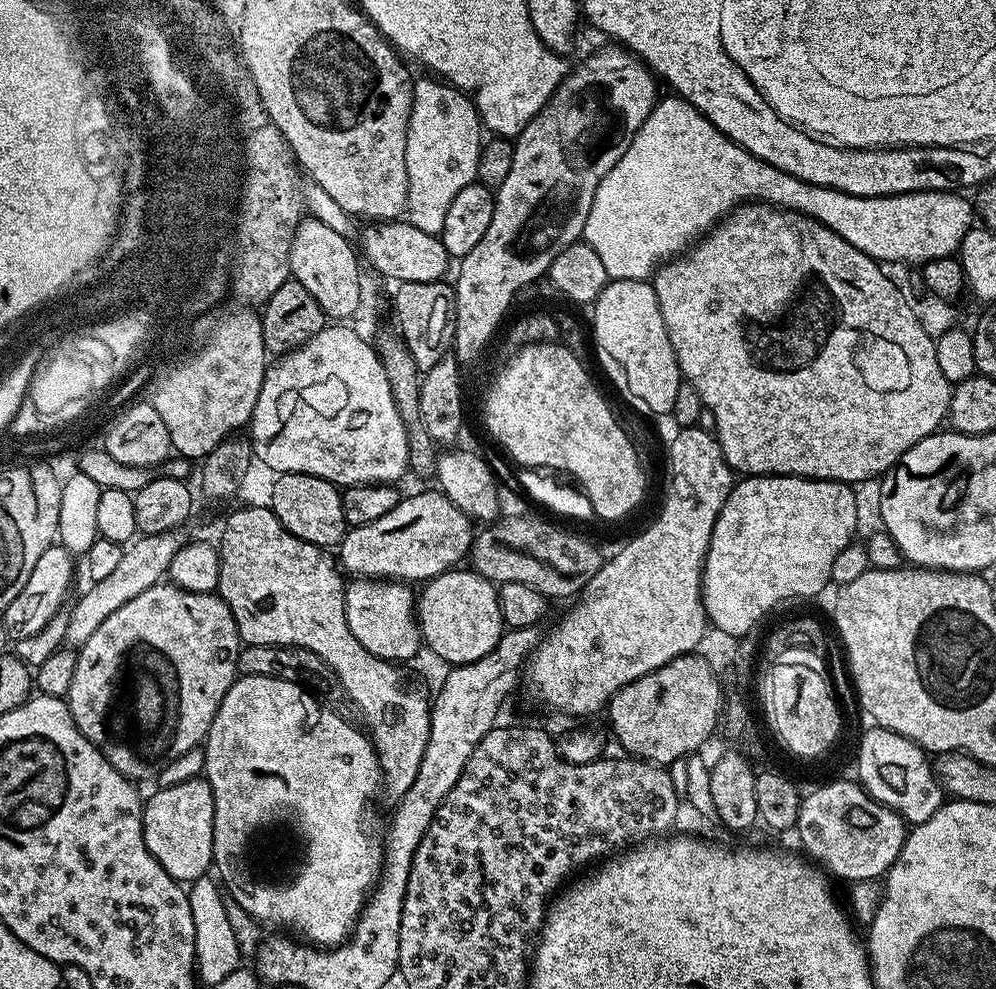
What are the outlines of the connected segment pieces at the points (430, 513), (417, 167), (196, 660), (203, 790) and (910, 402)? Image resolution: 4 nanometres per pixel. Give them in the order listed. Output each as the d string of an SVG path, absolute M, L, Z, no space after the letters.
M425 490L413 497L401 498L390 514L382 514L369 524L349 527L344 541L338 546L338 564L349 577L374 580L398 580L401 582L427 582L442 573L455 569L460 559L469 555L474 539L474 524L468 515L450 502L439 490Z
M425 77L415 79L412 85L406 140L406 218L418 230L439 235L454 197L462 188L477 181L484 130L475 101L467 93L437 79Z
M171 582L155 584L150 586L150 590L142 590L138 598L130 598L126 606L118 606L118 610L114 610L114 614L110 614L110 618L106 618L106 622L102 622L102 626L98 626L94 634L90 634L87 642L79 645L74 666L74 682L70 682L66 697L68 709L78 730L82 730L84 737L108 759L110 766L114 766L114 770L118 770L118 774L122 774L127 780L140 782L143 776L150 775L152 771L153 775L158 766L163 765L169 758L186 754L186 750L203 745L214 722L214 714L222 698L226 698L226 690L230 690L232 683L238 679L236 663L241 647L242 641L236 629L234 614L230 614L230 606L226 606L226 602L220 599L219 595L211 592L187 592Z
M207 779L178 782L178 786L157 787L144 804L144 841L146 850L170 874L181 882L193 882L214 864L214 794Z
M749 202L732 209L707 236L687 254L665 263L655 273L651 286L662 310L670 342L674 346L681 377L702 394L705 409L714 414L714 435L720 444L724 461L736 474L750 476L805 476L808 480L836 480L857 486L863 480L875 481L893 468L922 438L932 435L945 423L953 385L942 378L938 367L936 341L920 325L921 317L910 310L898 284L879 263L862 250L850 246L846 238L834 234L822 222L790 212L767 202Z

